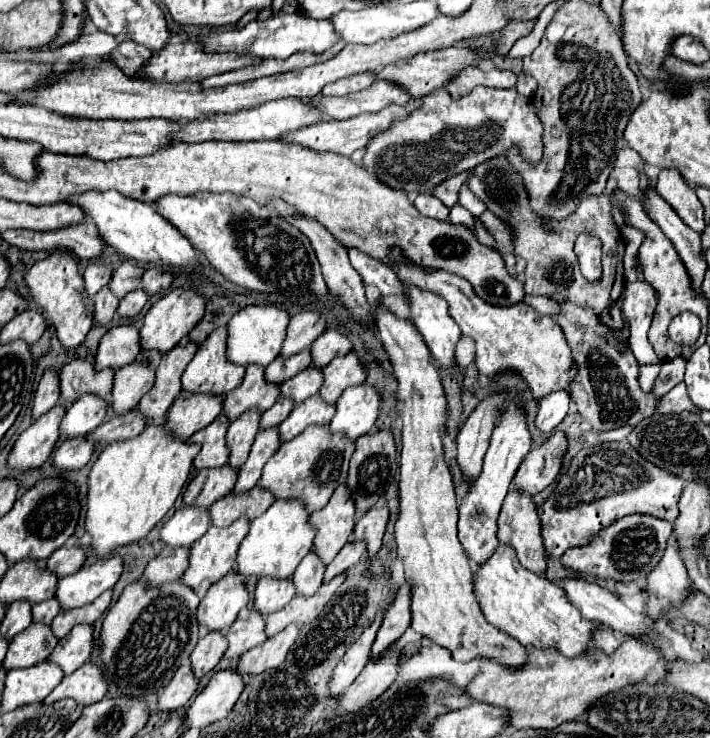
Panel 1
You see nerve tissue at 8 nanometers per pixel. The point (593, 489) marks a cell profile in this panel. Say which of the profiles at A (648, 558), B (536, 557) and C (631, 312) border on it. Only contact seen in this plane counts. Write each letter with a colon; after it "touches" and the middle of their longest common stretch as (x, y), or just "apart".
A: touches (612, 523)
B: touches (541, 531)
C: apart

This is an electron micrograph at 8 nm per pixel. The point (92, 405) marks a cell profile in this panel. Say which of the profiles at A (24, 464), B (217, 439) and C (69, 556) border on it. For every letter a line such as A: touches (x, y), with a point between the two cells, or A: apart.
A: touches (60, 423)
B: apart
C: apart

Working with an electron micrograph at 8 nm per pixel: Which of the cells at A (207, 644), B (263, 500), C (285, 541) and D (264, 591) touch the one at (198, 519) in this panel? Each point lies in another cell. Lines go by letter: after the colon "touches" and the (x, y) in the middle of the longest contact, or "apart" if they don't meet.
A: apart
B: touches (209, 517)
C: apart
D: apart

